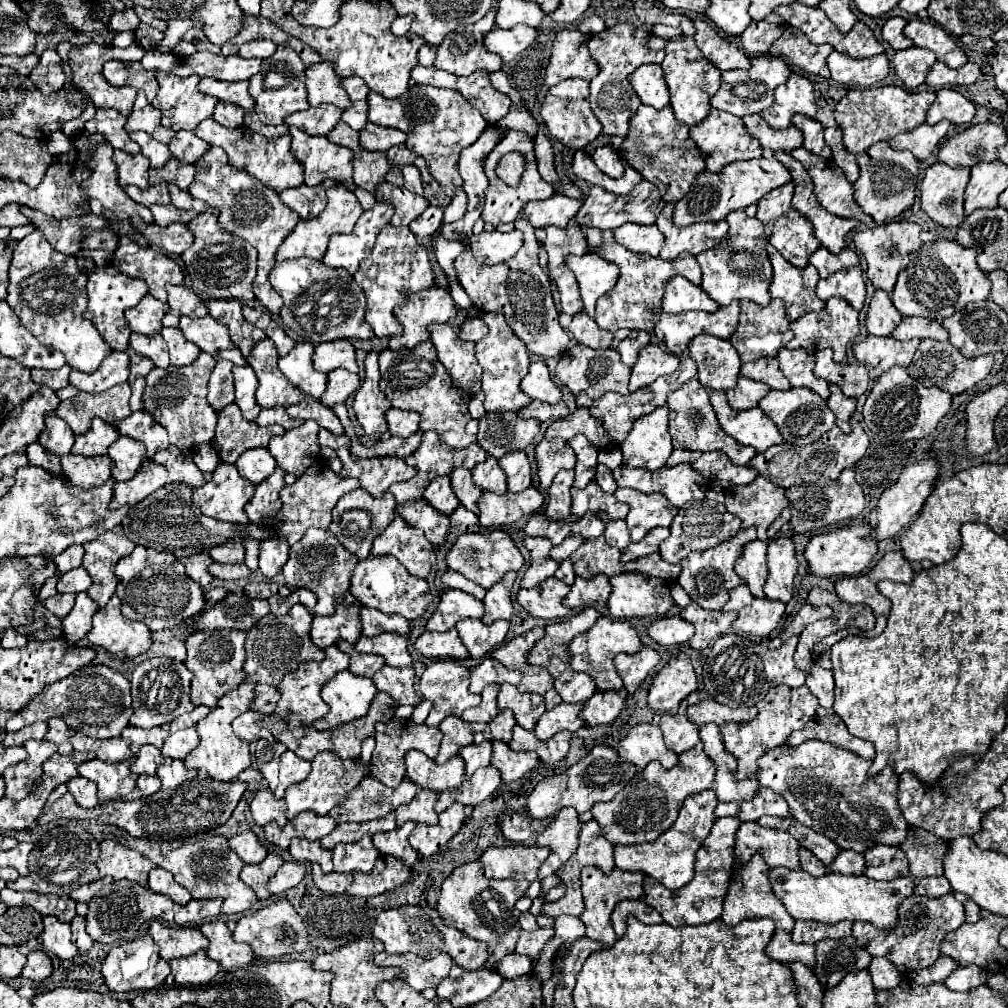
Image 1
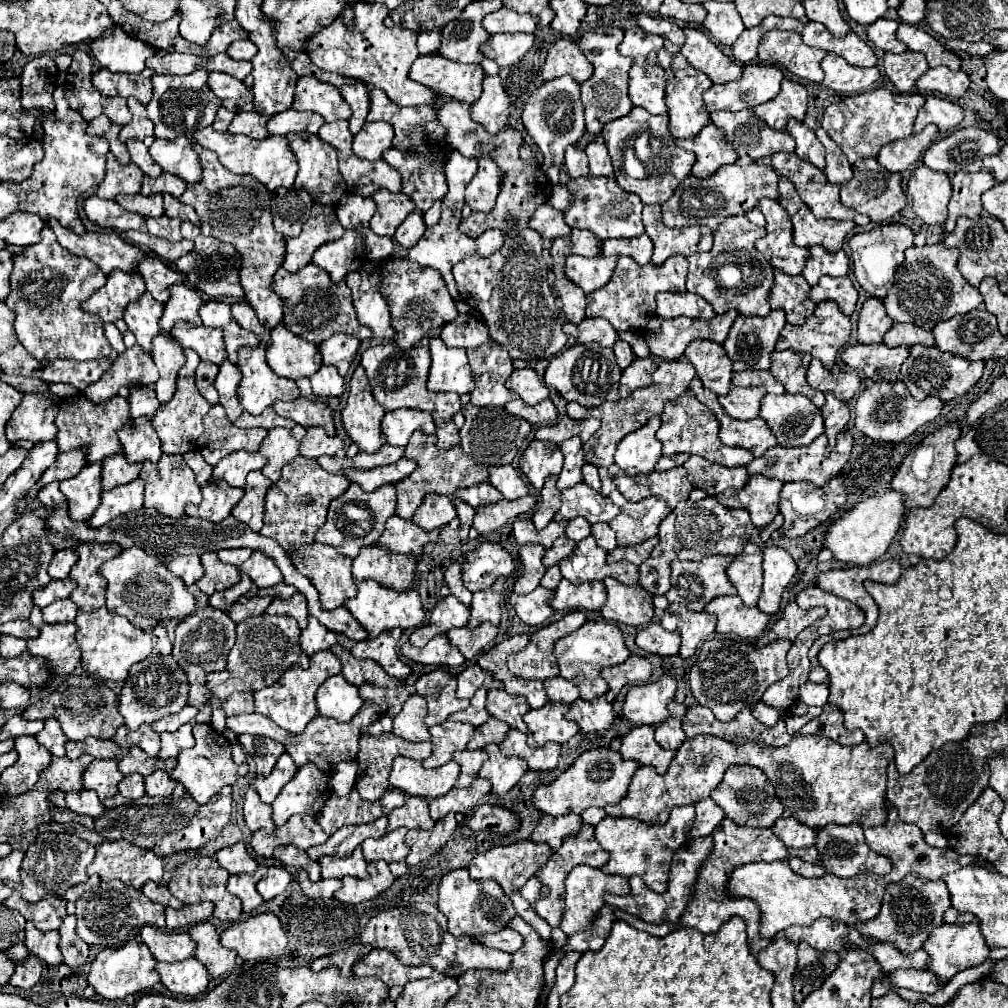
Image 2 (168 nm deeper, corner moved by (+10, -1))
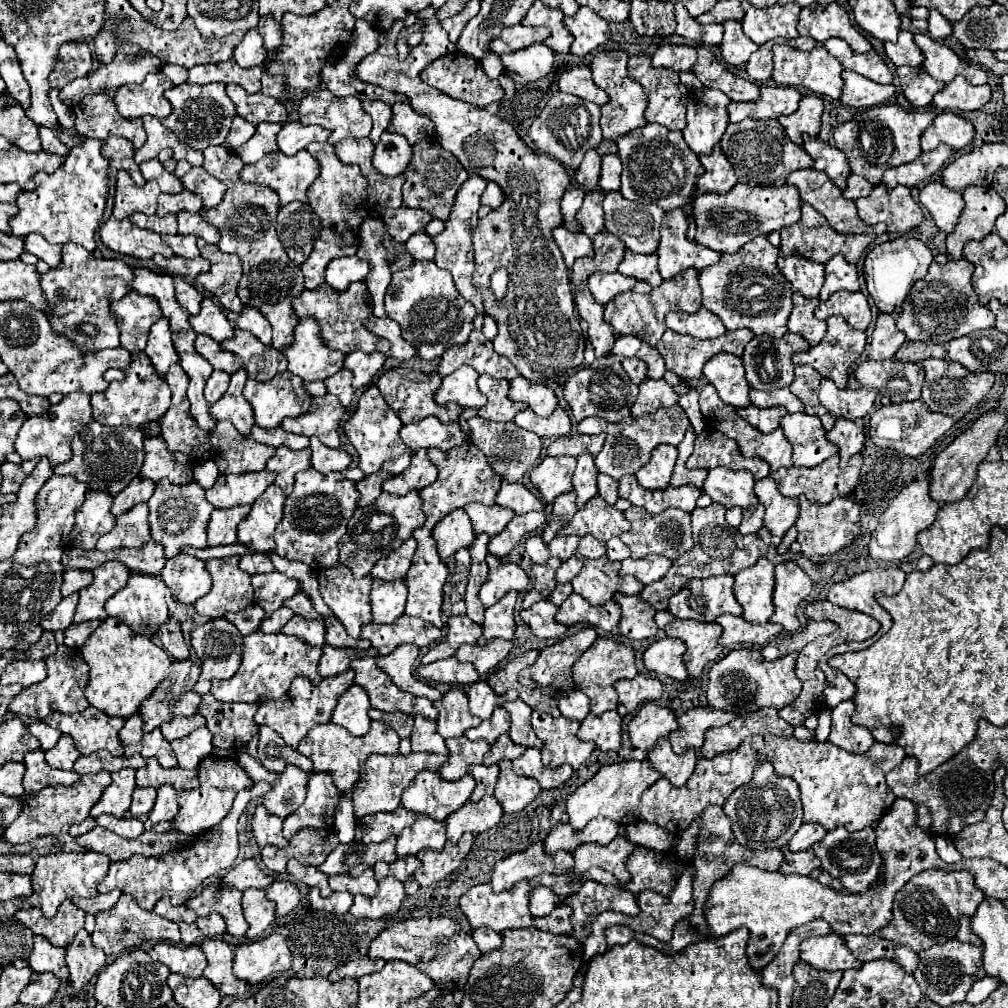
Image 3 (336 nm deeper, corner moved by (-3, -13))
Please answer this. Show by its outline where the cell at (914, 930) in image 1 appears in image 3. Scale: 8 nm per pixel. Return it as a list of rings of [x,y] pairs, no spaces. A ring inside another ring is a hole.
[[[941,870],[921,872],[913,876],[897,892],[893,902],[893,918],[877,934],[893,944],[909,946],[915,954],[919,954],[935,944],[943,944],[955,938],[959,930],[959,916],[975,912],[975,908],[983,898],[985,896],[977,892],[973,876],[969,872],[941,872]]]

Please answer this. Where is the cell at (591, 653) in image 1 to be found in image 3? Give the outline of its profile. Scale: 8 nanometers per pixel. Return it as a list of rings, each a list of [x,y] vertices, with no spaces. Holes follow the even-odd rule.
[[[597,638],[595,644],[587,652],[583,652],[575,664],[573,664],[573,682],[575,686],[589,696],[591,700],[591,712],[593,714],[603,714],[607,710],[615,710],[619,706],[617,702],[617,692],[613,684],[621,678],[635,678],[637,668],[635,668],[635,652],[631,646],[615,642],[613,638]]]

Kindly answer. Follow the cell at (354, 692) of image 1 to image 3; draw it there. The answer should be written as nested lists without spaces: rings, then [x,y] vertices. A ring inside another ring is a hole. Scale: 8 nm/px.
[[[353,684],[347,692],[343,692],[337,700],[337,706],[333,710],[333,722],[347,728],[353,736],[365,736],[371,728],[371,718],[367,714],[369,710],[369,696]]]

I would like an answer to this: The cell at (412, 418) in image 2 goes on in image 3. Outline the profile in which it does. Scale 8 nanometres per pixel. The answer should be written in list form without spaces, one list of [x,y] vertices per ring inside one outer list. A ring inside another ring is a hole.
[[[435,416],[407,424],[399,432],[403,444],[415,454],[419,448],[439,448],[443,452],[463,444],[467,436],[459,424],[441,424]]]

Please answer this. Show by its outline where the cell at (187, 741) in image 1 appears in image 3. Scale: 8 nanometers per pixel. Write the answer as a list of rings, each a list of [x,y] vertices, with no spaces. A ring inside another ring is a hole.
[[[199,728],[195,732],[191,732],[189,736],[175,740],[173,742],[173,752],[177,756],[179,768],[187,768],[187,770],[195,770],[199,760],[203,760],[205,756],[211,754],[211,732],[207,728]]]

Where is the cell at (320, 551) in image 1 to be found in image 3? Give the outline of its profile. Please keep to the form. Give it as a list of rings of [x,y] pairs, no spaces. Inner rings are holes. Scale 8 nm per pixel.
[[[343,564],[333,568],[325,568],[317,574],[319,592],[327,606],[337,614],[347,634],[359,638],[361,626],[371,622],[371,606],[369,606],[369,590],[371,576],[355,578],[351,570]]]

